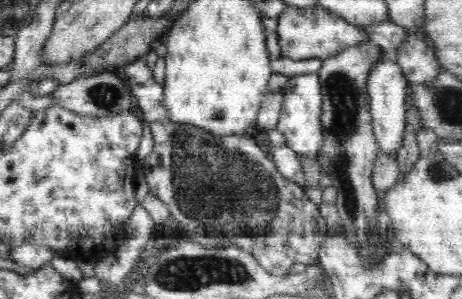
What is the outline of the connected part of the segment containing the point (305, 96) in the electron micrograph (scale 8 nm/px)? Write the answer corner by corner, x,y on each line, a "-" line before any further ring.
314,72
300,74
289,79
282,89
284,102
277,129
286,137
286,148
290,148
297,156
315,156
322,148
322,95
319,75

